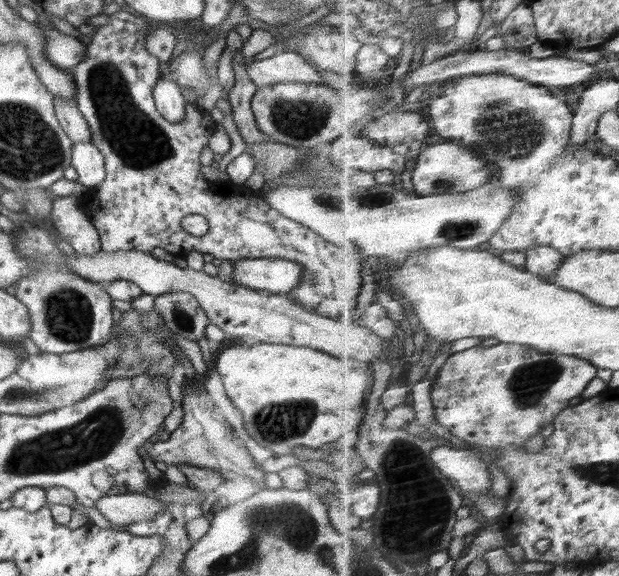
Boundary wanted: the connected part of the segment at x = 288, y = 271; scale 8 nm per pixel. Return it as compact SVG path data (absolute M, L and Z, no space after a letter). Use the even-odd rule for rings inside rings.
M282 258L238 259L233 261L231 280L250 290L280 295L302 284L302 272L303 266Z

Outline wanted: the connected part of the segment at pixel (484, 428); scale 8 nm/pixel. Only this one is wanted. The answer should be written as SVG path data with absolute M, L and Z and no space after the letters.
M499 343L489 348L479 345L453 354L439 372L433 389L438 422L448 428L453 435L477 447L523 448L530 438L538 436L546 426L555 425L558 415L570 409L570 402L588 390L590 384L598 377L599 370L598 366L584 358L542 353L529 345Z

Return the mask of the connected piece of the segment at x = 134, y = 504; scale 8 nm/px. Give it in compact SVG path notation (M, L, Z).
M140 493L104 495L95 507L113 525L125 526L131 522L152 520L157 512L165 509L165 502Z

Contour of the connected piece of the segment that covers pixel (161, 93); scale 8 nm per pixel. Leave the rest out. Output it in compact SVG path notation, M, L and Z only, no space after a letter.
M160 77L152 89L158 112L166 120L177 123L184 120L186 101L181 87L167 77Z

